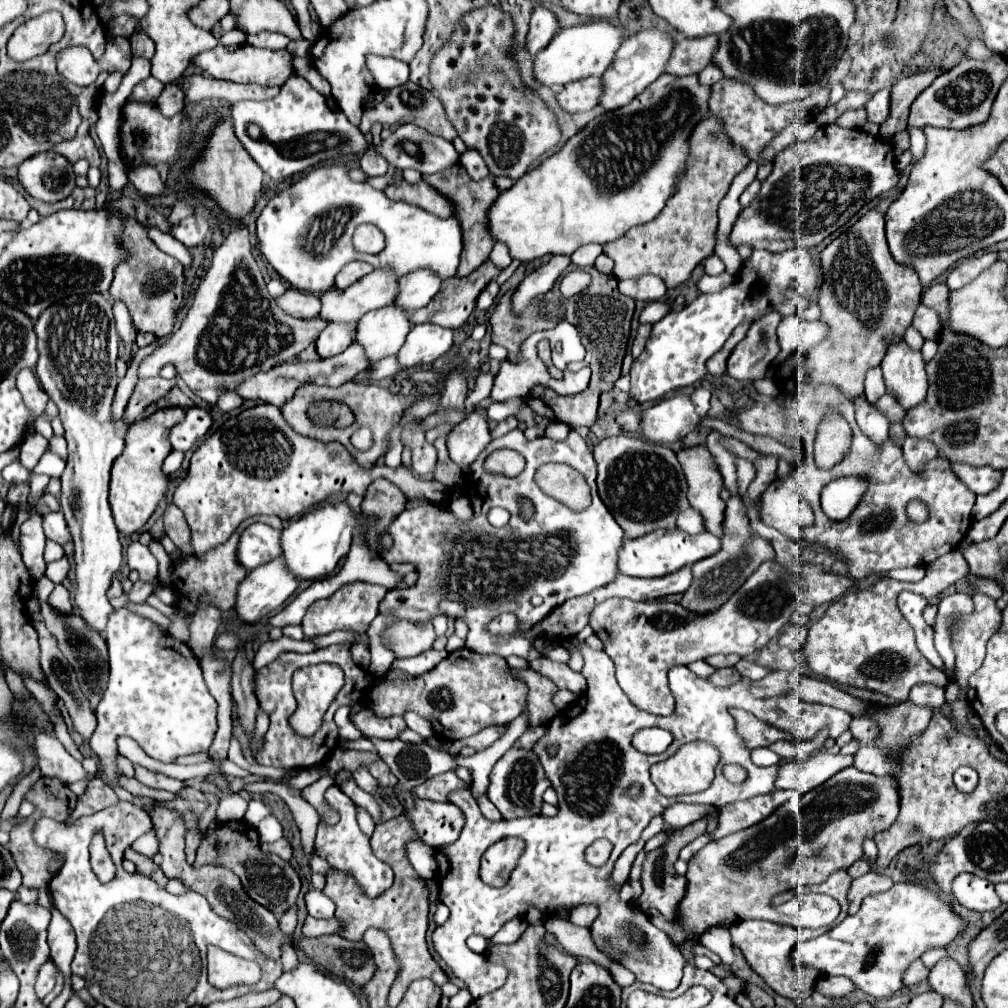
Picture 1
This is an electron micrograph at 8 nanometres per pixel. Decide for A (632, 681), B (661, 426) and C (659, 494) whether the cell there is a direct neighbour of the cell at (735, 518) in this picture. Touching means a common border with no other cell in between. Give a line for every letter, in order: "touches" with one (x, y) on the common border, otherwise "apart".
A: touches (729, 598)
B: apart
C: apart

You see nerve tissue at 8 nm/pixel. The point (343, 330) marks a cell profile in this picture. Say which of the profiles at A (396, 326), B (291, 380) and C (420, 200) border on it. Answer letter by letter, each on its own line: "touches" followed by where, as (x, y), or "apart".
A: touches (354, 332)
B: touches (337, 354)
C: apart

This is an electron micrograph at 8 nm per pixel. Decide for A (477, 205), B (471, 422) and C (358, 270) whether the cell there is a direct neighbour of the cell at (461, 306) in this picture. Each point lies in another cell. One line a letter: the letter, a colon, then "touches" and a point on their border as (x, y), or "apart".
A: touches (472, 271)
B: apart
C: apart

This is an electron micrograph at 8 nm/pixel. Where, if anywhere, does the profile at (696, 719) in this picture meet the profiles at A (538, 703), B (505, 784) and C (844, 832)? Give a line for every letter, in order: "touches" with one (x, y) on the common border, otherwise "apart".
A: touches (552, 717)
B: touches (542, 766)
C: touches (661, 929)

